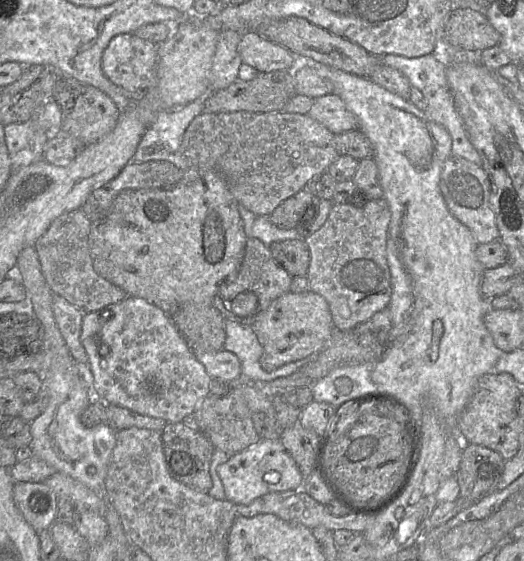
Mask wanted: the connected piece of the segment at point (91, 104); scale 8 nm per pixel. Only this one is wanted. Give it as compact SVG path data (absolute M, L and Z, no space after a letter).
M86 85L73 109L64 113L60 130L73 135L87 146L112 132L120 114L108 95L94 86Z

